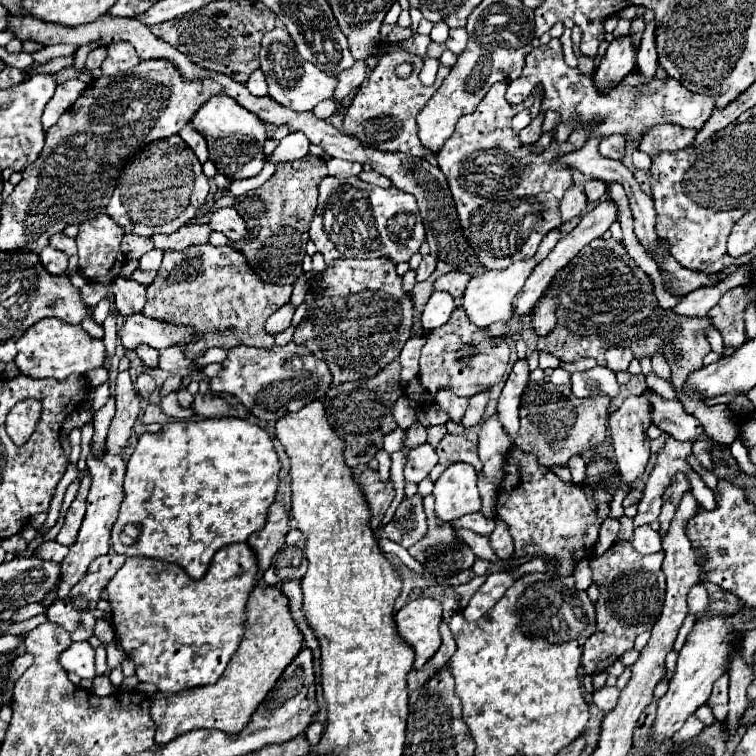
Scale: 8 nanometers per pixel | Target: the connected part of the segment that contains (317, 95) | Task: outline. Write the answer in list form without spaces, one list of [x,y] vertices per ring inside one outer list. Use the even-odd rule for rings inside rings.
[[[277,26],[275,30],[271,30],[263,36],[259,60],[261,60],[261,70],[263,70],[263,74],[267,78],[267,84],[269,84],[269,96],[273,100],[281,102],[287,108],[293,108],[297,112],[313,110],[317,102],[327,100],[327,98],[333,96],[335,78],[327,76],[325,72],[321,72],[311,62],[305,62],[303,58],[299,58],[299,52],[295,50],[295,44],[291,42],[291,36],[281,26]]]

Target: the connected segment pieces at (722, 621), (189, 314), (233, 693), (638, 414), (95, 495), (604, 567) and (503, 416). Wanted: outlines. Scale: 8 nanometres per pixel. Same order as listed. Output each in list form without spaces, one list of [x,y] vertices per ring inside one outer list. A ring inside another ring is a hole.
[[[737,614],[727,616],[727,618],[723,618],[723,616],[697,618],[693,632],[687,636],[685,646],[679,650],[675,674],[669,680],[669,690],[665,696],[661,696],[657,700],[657,718],[651,726],[649,744],[657,744],[657,742],[671,738],[683,726],[683,722],[701,704],[707,702],[715,678],[719,678],[719,674],[723,674],[723,672],[727,672],[727,644],[731,640],[731,630],[739,630],[743,634],[747,628],[753,628],[753,626],[755,626],[753,622],[741,620]]]
[[[195,244],[185,250],[167,250],[155,280],[147,286],[143,314],[167,324],[191,328],[191,342],[179,348],[191,360],[199,360],[213,346],[255,346],[271,350],[273,336],[265,332],[265,320],[289,302],[293,286],[263,282],[247,258],[231,244]]]
[[[255,586],[245,610],[247,628],[243,640],[237,652],[231,656],[223,676],[215,684],[195,686],[191,690],[181,690],[179,694],[153,694],[149,714],[157,724],[157,744],[167,744],[183,732],[191,732],[197,728],[215,728],[231,734],[243,730],[251,722],[253,712],[265,700],[291,658],[295,658],[295,652],[301,650],[303,636],[289,616],[287,598],[277,588]]]
[[[643,392],[639,396],[625,398],[625,402],[621,404],[621,408],[615,410],[613,414],[609,414],[609,432],[611,432],[611,438],[613,438],[615,460],[617,460],[617,466],[619,466],[619,488],[613,494],[611,514],[609,516],[615,516],[615,518],[623,516],[621,502],[623,502],[625,494],[627,494],[629,486],[633,486],[633,482],[643,476],[643,472],[645,472],[645,468],[649,464],[651,438],[645,432],[647,432],[647,428],[651,424],[651,414],[653,414],[653,406],[651,406],[651,400],[649,400],[647,392]]]
[[[89,454],[89,456],[87,456],[87,470],[89,470],[89,474],[93,474],[95,486],[91,486],[91,490],[89,490],[87,514],[85,514],[85,518],[83,518],[79,536],[77,536],[75,544],[71,546],[67,558],[61,562],[61,580],[59,580],[59,586],[57,586],[57,600],[67,598],[67,594],[71,592],[71,588],[73,588],[81,578],[85,578],[89,564],[91,564],[97,556],[109,552],[111,526],[113,526],[113,520],[117,518],[119,502],[121,502],[121,496],[123,496],[121,486],[123,486],[123,476],[125,476],[125,464],[123,464],[123,458],[121,458],[121,456],[109,456],[109,454],[105,454],[105,456],[101,456],[99,460],[95,460],[95,458]]]
[[[617,540],[607,550],[607,554],[591,558],[589,568],[593,570],[593,582],[599,586],[601,594],[595,602],[597,630],[583,646],[583,676],[603,672],[607,666],[611,666],[617,658],[633,648],[633,640],[641,632],[651,630],[651,626],[657,622],[665,598],[665,576],[661,572],[663,556],[663,550],[643,556],[631,546],[631,542]]]
[[[517,360],[507,382],[505,388],[499,396],[499,404],[497,404],[497,418],[503,424],[505,432],[509,434],[511,440],[511,448],[515,444],[515,436],[519,432],[519,400],[523,394],[523,388],[529,382],[529,370],[527,370],[527,360]]]

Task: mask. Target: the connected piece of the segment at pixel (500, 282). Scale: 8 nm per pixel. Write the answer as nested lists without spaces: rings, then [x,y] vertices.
[[[535,258],[529,260],[519,260],[503,270],[487,270],[481,276],[473,276],[465,288],[461,306],[465,308],[469,320],[475,326],[489,326],[493,322],[507,322],[509,318],[515,316],[515,308],[513,308],[513,298],[517,296],[517,292],[523,288],[525,280],[529,278],[529,274],[533,272],[533,268],[537,266]]]

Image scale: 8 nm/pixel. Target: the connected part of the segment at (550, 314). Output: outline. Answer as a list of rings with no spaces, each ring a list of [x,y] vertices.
[[[547,294],[545,298],[541,298],[531,314],[531,326],[535,330],[537,336],[543,336],[551,330],[551,326],[555,326],[555,300],[551,298],[551,294]]]

